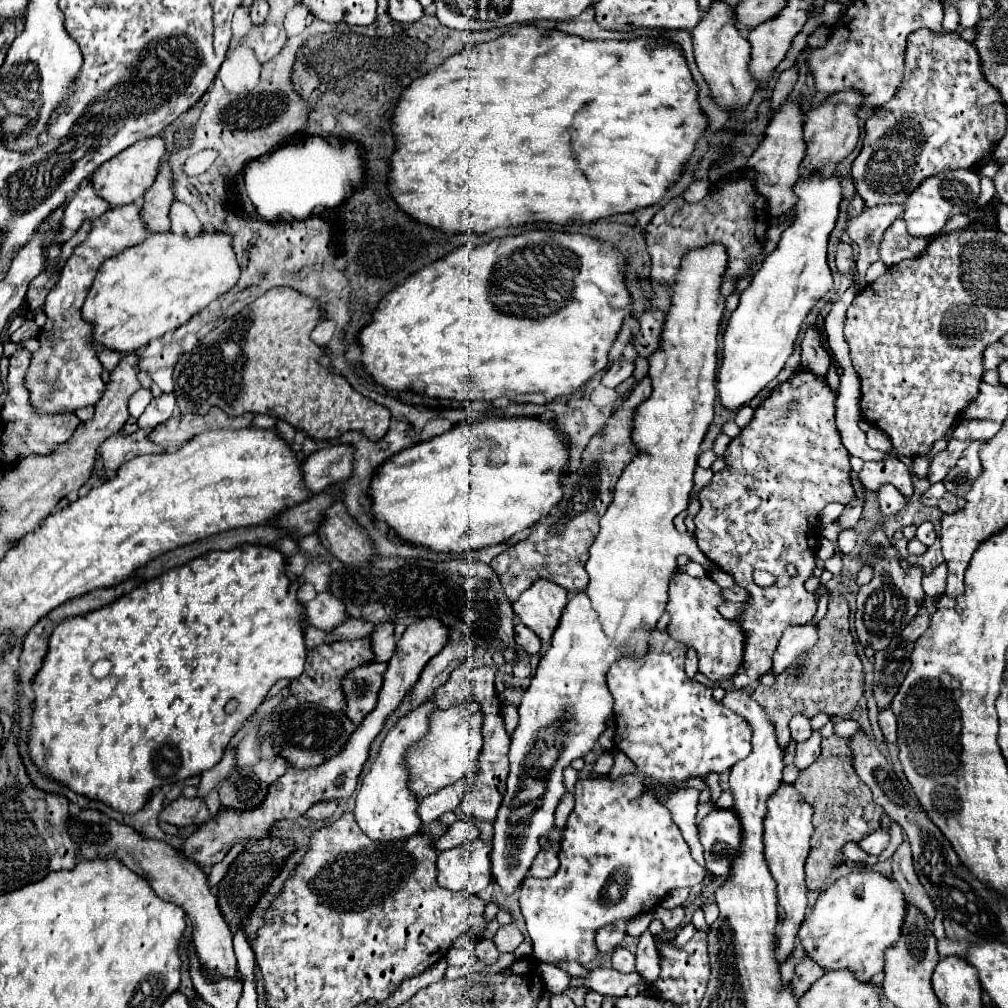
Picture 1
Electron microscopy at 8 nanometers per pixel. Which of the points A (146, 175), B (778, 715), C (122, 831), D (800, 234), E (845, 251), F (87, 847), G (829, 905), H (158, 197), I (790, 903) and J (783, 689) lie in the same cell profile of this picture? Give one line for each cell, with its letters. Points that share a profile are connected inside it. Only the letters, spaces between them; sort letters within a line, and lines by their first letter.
A
B J
C F
D
E
G
H
I

